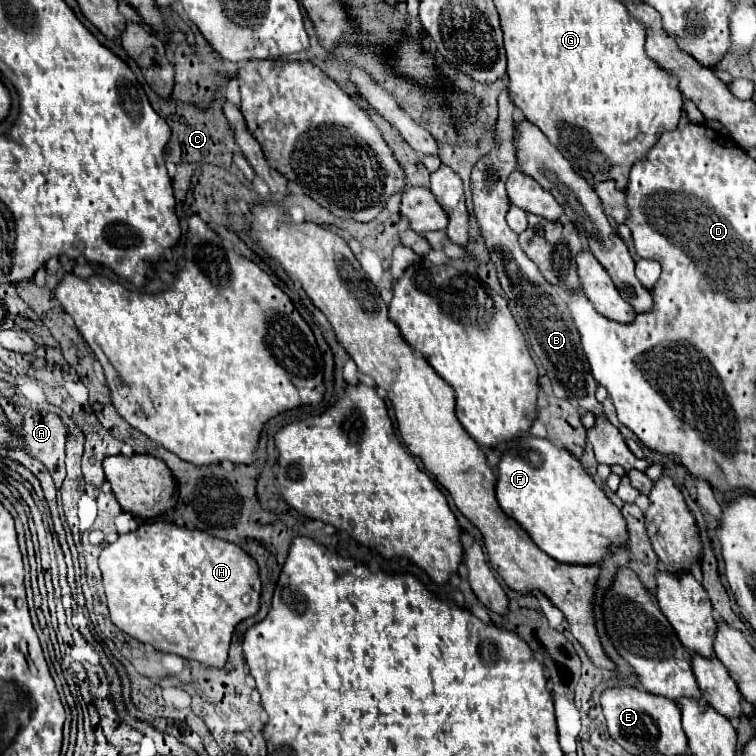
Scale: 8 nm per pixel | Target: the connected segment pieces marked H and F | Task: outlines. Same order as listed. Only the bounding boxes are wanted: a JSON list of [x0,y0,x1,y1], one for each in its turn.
[[100,522,262,668],[496,436,628,566]]

